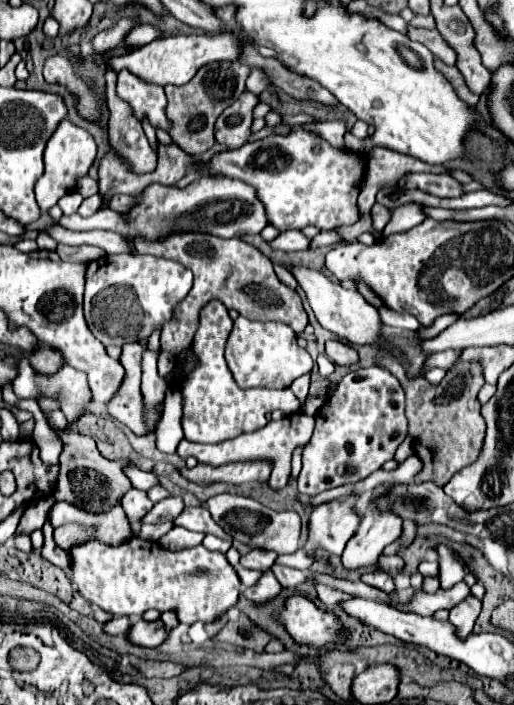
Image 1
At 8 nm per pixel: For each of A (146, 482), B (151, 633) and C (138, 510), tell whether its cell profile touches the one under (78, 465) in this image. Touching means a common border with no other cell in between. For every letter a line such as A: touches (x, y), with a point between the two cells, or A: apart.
A: touches (127, 475)
B: apart
C: touches (123, 494)

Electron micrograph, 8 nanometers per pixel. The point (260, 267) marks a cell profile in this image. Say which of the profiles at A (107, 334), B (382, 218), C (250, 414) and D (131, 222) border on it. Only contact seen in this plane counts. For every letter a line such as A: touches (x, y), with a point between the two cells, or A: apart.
A: touches (183, 267)
B: apart
C: touches (199, 315)
D: touches (187, 231)

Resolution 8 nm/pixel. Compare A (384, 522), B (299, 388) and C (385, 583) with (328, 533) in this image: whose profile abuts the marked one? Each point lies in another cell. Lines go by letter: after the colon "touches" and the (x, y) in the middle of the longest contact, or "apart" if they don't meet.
A: touches (351, 536)
B: apart
C: apart

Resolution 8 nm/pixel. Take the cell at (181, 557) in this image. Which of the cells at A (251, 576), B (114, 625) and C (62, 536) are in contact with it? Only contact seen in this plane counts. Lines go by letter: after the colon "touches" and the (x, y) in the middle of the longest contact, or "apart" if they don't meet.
A: touches (238, 577)
B: touches (121, 616)
C: touches (79, 543)

